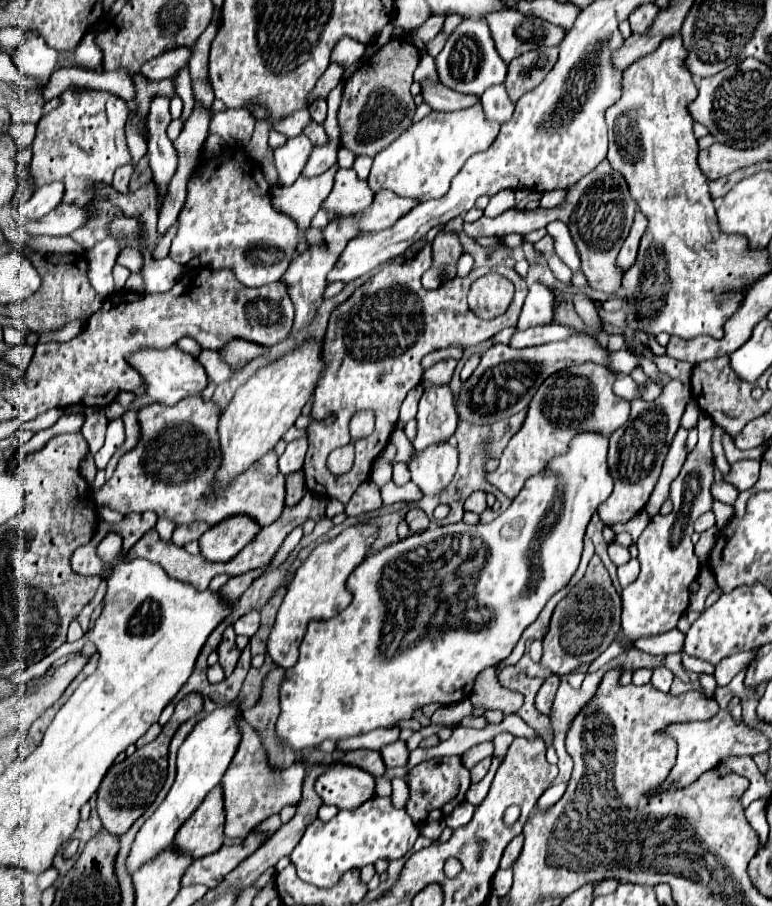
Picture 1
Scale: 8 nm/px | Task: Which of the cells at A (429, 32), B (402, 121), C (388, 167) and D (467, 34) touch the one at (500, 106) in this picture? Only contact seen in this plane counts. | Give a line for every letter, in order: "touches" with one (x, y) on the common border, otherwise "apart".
A: apart
B: apart
C: touches (485, 113)
D: touches (489, 87)

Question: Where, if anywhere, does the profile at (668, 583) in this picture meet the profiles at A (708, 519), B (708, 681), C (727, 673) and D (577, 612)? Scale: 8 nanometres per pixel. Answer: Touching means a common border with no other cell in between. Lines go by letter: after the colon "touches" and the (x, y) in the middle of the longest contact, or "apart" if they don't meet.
A: touches (697, 518)
B: apart
C: apart
D: touches (620, 613)

